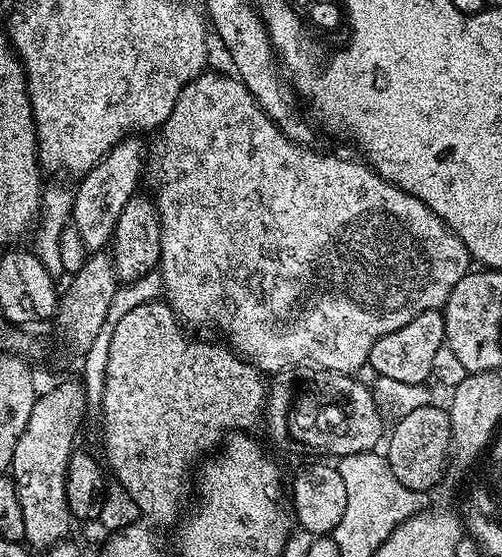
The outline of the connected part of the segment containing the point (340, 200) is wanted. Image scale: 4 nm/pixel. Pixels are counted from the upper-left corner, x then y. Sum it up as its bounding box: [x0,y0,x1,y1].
[149,72,472,376]

